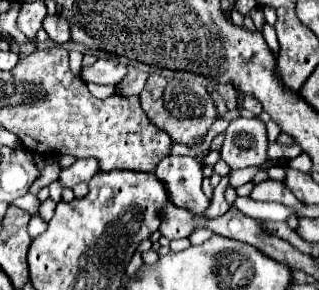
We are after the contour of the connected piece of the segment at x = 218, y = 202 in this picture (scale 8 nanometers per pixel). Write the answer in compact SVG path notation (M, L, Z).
M225 175L221 179L221 183L215 187L215 193L213 193L213 199L211 199L211 207L209 207L209 217L221 217L223 213L229 211L229 203L223 197L223 191L225 191L227 185L229 185L229 175Z

